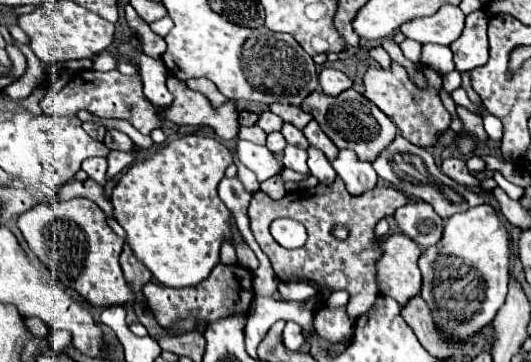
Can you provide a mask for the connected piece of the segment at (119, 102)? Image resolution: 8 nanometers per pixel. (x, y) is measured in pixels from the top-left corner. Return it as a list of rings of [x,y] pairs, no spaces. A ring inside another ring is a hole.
[[[86,70],[75,73],[75,76],[64,85],[62,89],[46,89],[44,97],[40,99],[40,107],[48,115],[68,115],[76,117],[80,109],[90,111],[92,115],[106,119],[124,119],[129,121],[141,133],[150,133],[152,129],[162,125],[162,119],[156,115],[156,111],[146,103],[146,97],[142,93],[140,75],[124,77],[118,71],[112,73],[98,73],[94,70]]]

